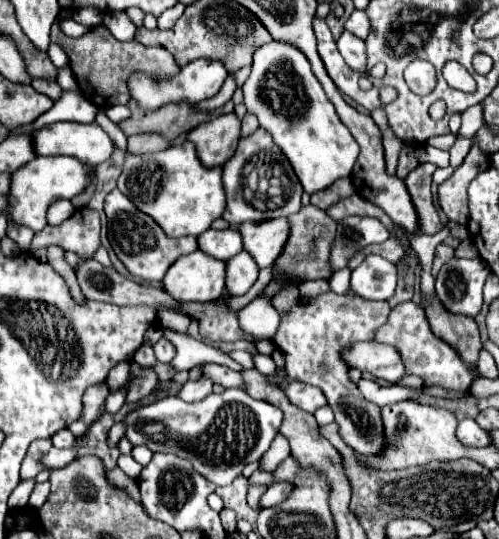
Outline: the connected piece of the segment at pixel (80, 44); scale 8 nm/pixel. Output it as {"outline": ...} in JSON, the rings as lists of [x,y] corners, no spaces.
{"outline":[[[57,25],[51,29],[51,41],[57,43],[67,55],[71,71],[79,83],[79,89],[83,97],[87,97],[91,103],[95,103],[101,109],[109,109],[111,105],[125,105],[129,101],[129,89],[127,79],[133,71],[147,71],[153,77],[167,77],[179,71],[173,55],[163,47],[145,47],[139,41],[121,43],[117,41],[105,25],[99,25],[95,29],[89,29],[85,35],[73,39],[67,37]]]}

